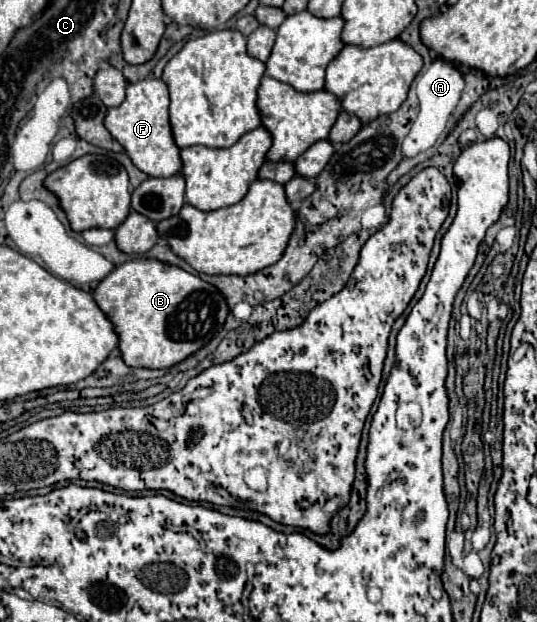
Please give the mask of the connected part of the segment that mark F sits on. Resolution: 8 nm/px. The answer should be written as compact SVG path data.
M143 79L127 85L125 101L119 107L109 107L105 127L117 139L133 165L149 177L171 177L181 169L179 147L171 137L169 125L169 91L161 79Z

